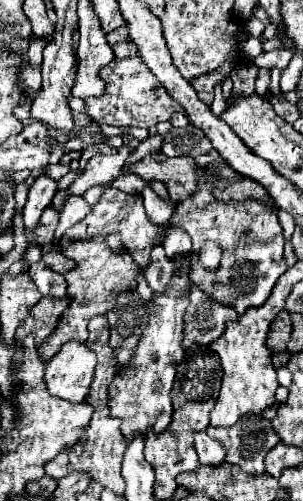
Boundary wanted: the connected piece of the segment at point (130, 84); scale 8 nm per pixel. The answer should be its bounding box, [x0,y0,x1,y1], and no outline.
[84,57,184,129]

